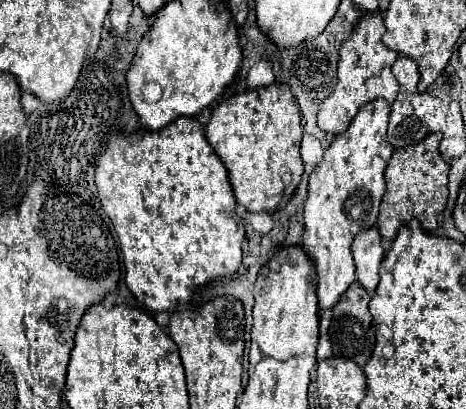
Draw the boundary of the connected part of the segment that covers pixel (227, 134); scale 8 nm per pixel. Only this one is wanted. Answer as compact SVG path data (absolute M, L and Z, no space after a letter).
M275 82L233 94L215 106L205 130L209 144L229 170L237 202L247 212L273 212L281 202L289 202L303 174L299 156L303 130L297 100L287 84Z

